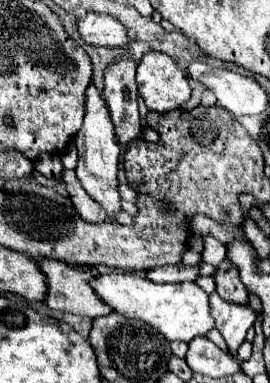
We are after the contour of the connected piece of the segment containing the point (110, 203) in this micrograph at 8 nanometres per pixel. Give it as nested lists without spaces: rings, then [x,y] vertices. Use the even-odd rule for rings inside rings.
[[[94,82],[86,88],[86,114],[84,114],[84,122],[82,122],[82,128],[76,134],[74,144],[80,150],[80,160],[78,160],[78,166],[76,166],[76,174],[78,174],[84,190],[88,190],[88,194],[106,210],[108,216],[116,214],[120,210],[120,194],[116,190],[116,186],[118,186],[116,174],[118,174],[118,164],[120,164],[120,146],[116,144],[116,138],[114,138],[114,126],[112,126],[112,120],[110,120],[106,100],[102,98],[102,94],[96,88]]]

